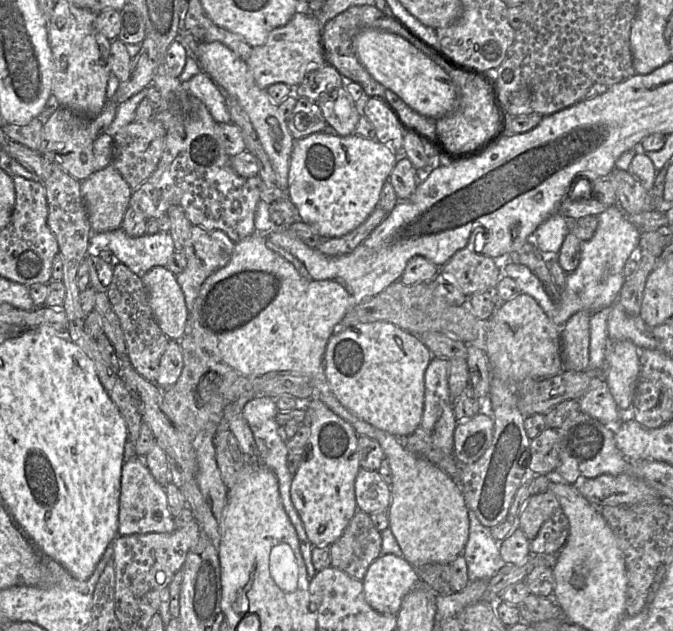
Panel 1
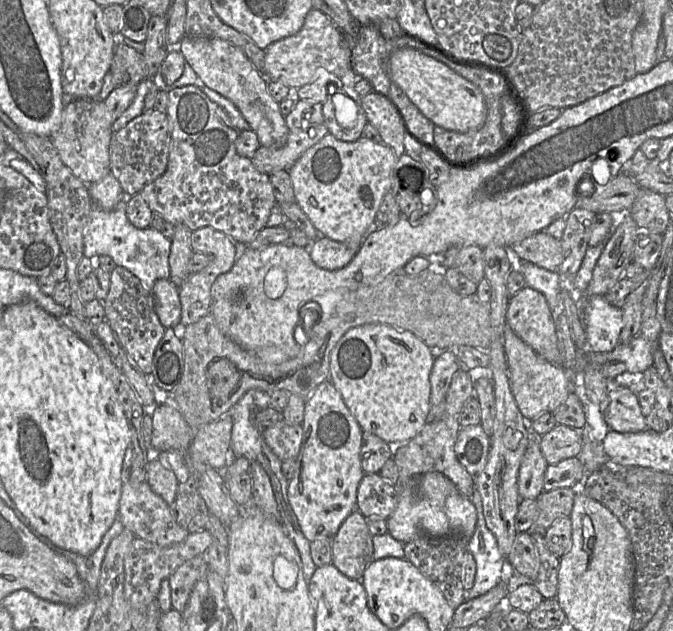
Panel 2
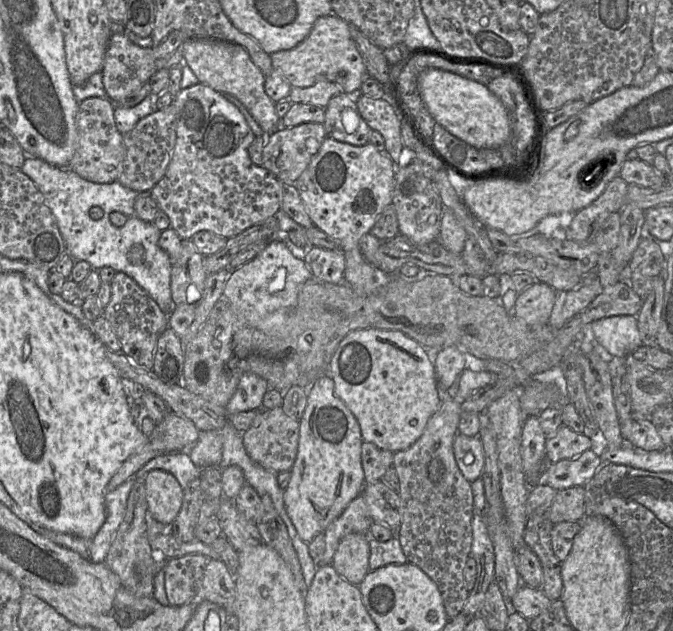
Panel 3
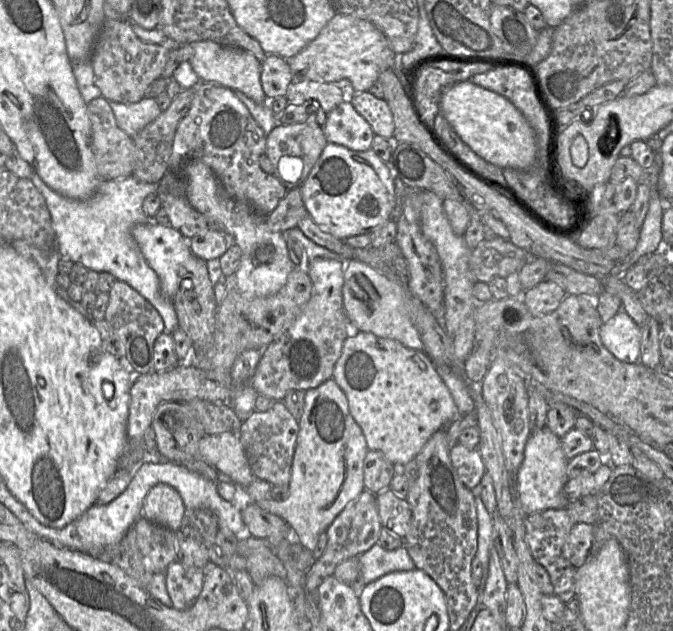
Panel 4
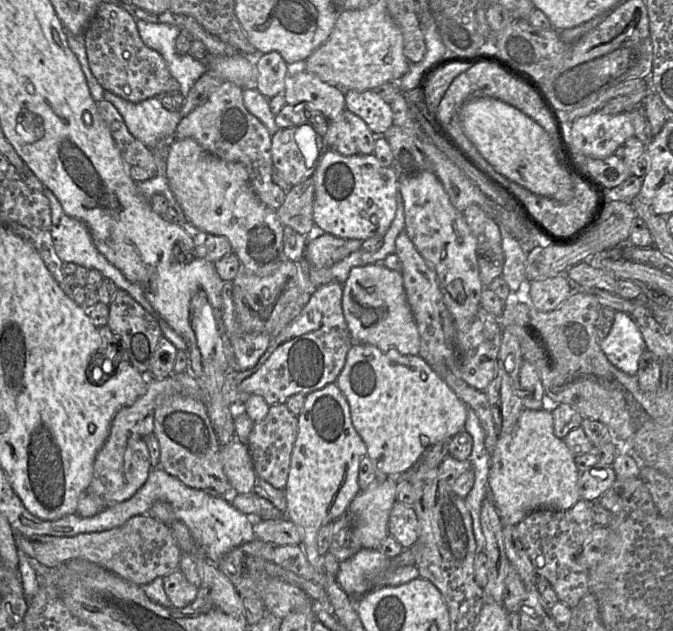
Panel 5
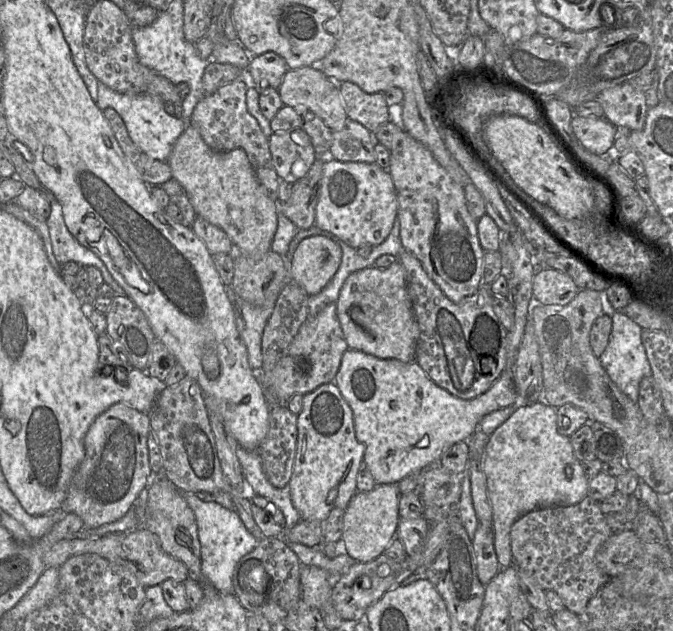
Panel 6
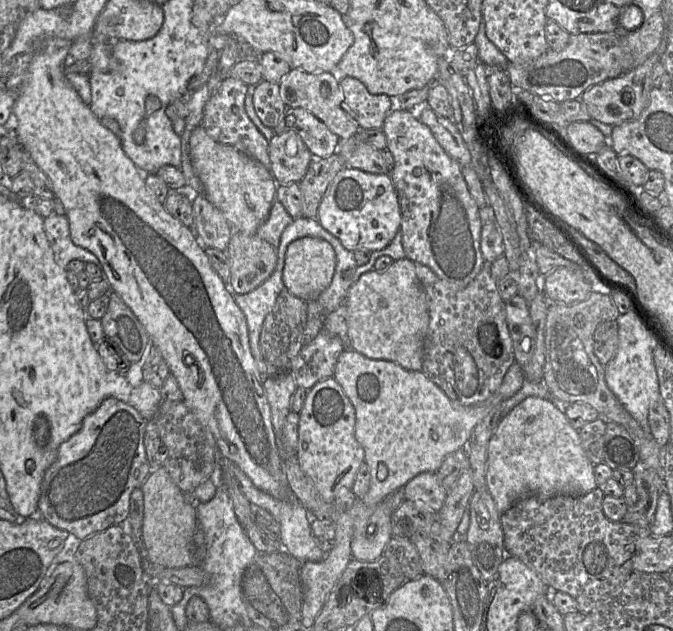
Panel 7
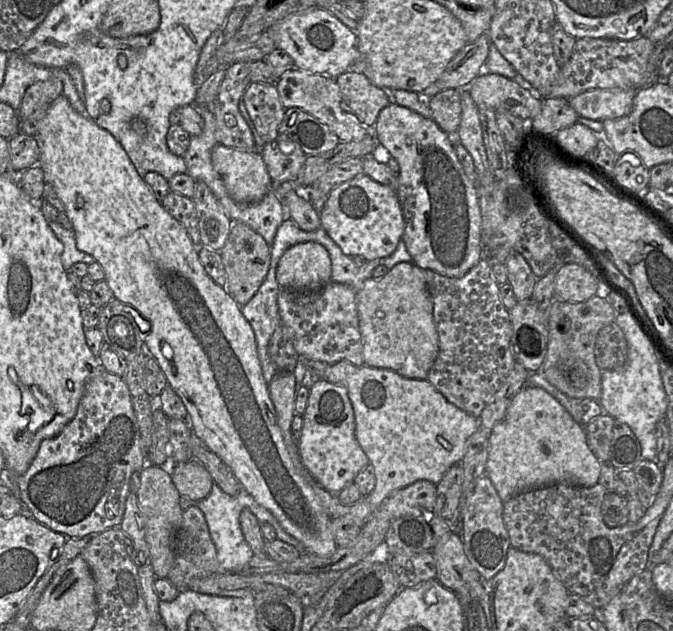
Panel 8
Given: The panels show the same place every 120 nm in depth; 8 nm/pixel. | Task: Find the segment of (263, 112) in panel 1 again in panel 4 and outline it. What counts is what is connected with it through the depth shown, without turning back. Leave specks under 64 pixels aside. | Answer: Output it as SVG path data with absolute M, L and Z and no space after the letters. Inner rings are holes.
M210 40L194 42L191 45L193 56L189 61L202 82L238 90L259 104L266 101L267 97L260 79L261 62L253 54L237 47L222 46Z

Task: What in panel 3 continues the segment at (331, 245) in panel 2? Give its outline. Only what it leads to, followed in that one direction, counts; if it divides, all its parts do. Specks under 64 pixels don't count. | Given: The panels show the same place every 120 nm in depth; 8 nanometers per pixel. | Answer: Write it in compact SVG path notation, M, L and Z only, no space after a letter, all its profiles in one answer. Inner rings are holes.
M311 247L304 262L311 270L313 278L331 284L340 284L344 281L345 256L342 250Z

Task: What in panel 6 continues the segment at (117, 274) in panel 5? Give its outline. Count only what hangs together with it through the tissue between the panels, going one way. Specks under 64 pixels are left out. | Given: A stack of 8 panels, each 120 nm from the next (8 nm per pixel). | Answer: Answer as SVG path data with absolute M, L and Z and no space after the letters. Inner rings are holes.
M52 199L51 212L46 220L51 238L52 249L58 263L74 261L82 267L94 266L102 274L104 283L108 284L114 293L127 296L124 289L112 277L103 261L88 248L81 245L69 232L63 217L62 206L57 199Z

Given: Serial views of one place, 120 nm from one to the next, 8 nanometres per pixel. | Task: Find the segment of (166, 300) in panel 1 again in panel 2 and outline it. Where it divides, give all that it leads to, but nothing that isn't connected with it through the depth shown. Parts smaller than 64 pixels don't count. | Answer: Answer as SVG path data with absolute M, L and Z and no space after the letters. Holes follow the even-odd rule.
M158 279L151 291L155 300L155 310L165 328L181 331L181 303L178 287L171 279Z

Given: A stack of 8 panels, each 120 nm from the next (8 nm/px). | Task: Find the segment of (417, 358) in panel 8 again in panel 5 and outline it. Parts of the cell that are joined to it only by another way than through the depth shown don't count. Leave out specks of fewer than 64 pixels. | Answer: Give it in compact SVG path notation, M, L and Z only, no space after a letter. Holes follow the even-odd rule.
M383 264L352 268L343 284L342 309L354 344L369 344L382 352L395 349L402 355L419 354L418 327L400 272L390 270Z

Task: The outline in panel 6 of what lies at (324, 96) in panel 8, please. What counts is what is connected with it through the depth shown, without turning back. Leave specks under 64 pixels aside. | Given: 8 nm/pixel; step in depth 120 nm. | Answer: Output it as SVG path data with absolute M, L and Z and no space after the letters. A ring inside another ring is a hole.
M309 66L288 71L278 91L285 106L312 111L333 132L342 130L348 120L339 83L327 77L318 68Z

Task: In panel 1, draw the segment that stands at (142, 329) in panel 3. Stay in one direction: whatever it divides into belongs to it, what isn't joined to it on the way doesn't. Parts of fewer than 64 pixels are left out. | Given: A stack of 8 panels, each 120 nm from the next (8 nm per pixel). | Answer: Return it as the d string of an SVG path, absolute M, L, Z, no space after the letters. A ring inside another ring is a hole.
M117 262L113 265L113 276L107 295L119 318L127 345L127 356L132 366L143 378L155 382L161 356L170 339L162 332L156 321L149 303L148 292L141 278L125 264Z

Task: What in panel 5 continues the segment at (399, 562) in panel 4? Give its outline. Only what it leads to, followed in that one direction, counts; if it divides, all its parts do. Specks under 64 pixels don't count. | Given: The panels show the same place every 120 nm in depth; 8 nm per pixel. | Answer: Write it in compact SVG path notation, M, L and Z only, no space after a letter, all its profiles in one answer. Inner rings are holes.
M361 548L339 564L335 581L353 598L362 597L375 587L398 586L420 577L416 566L404 566L388 573L390 558L380 549Z

